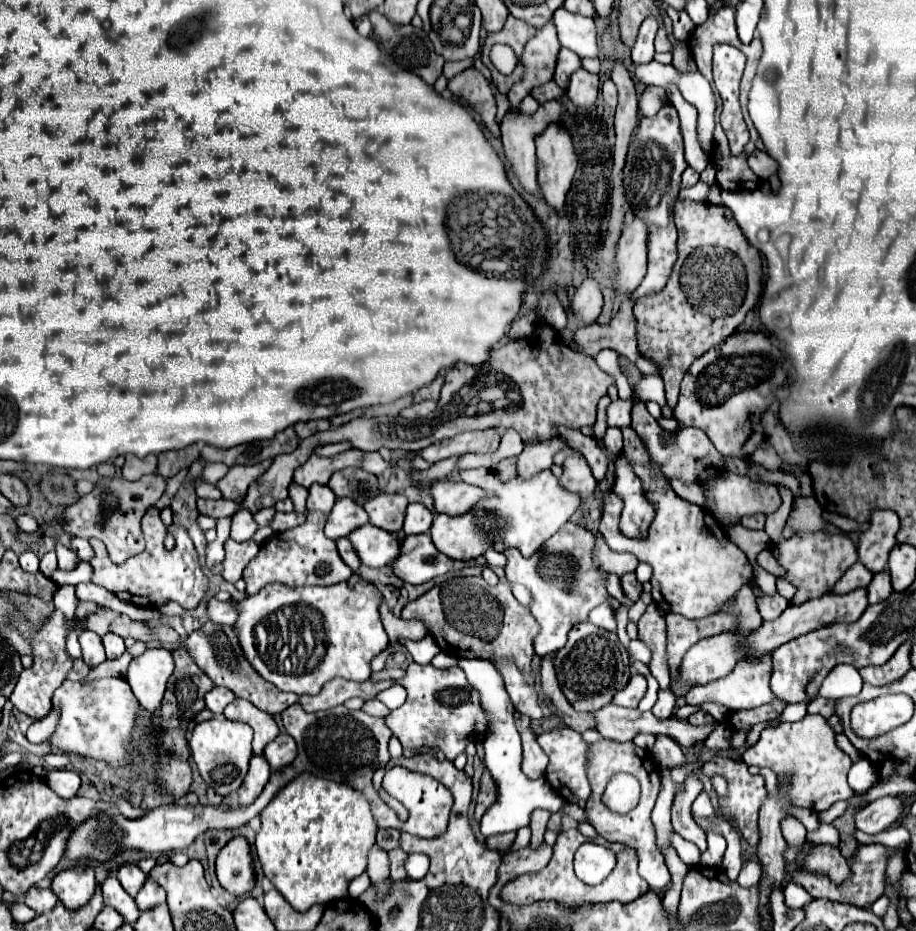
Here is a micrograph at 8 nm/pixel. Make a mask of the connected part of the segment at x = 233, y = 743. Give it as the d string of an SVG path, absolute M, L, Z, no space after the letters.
M213 717L209 721L195 725L191 739L189 739L191 757L197 763L197 769L203 777L203 781L209 787L213 787L219 795L229 795L231 791L241 787L241 783L247 775L249 759L253 755L251 737L253 737L253 729L247 723L231 721L227 717Z

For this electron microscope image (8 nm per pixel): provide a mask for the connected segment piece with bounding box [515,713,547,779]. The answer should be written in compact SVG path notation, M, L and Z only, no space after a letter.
M515 713L515 723L517 723L517 729L519 729L521 739L523 739L523 767L521 767L523 773L529 779L543 777L545 767L547 767L547 755L543 753L543 749L539 749L537 737L531 733L529 717Z

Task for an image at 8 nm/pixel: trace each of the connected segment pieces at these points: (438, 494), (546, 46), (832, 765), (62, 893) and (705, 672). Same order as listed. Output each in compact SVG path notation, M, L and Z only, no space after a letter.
M439 481L433 485L433 499L435 499L435 511L445 515L465 515L471 509L477 507L479 501L483 501L487 493L475 485L467 483L453 483L453 481Z
M549 21L547 25L543 25L541 29L537 29L535 37L531 37L525 43L523 49L523 57L519 59L525 67L523 79L519 83L515 83L511 87L511 91L507 93L513 109L517 107L517 103L535 87L535 85L543 85L547 81L553 79L553 71L555 71L555 61L557 61L557 53L559 53L559 41L557 41L557 33L555 33L555 25L553 21Z
M805 715L797 723L781 723L779 727L767 727L761 731L757 745L743 753L747 765L771 767L777 777L791 775L791 801L797 807L811 809L815 813L829 809L835 801L849 799L855 791L847 785L847 773L851 759L835 743L835 731L821 715Z
M71 867L63 869L53 877L53 893L61 903L65 903L69 909L79 909L79 905L85 905L91 899L91 893L95 891L95 871L93 867Z
M855 589L855 591L845 593L845 595L827 593L823 597L809 599L801 605L789 605L775 621L763 621L763 625L751 633L741 635L741 633L729 631L729 633L719 633L715 637L707 637L707 639L695 643L685 653L683 665L681 665L683 679L697 683L697 685L705 685L709 681L725 677L747 655L763 657L763 655L773 653L779 645L783 645L783 643L787 643L799 635L805 635L809 631L815 631L819 627L825 627L831 623L853 623L853 621L857 621L863 615L863 611L867 609L867 605L869 603L867 603L867 591L865 589Z

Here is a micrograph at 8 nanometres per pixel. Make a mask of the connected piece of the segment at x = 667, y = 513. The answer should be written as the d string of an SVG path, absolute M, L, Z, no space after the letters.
M623 427L621 431L625 443L623 451L627 457L631 457L635 473L641 477L643 487L647 489L647 497L655 501L655 519L645 539L626 538L619 531L619 511L623 509L623 501L619 501L619 497L609 491L605 493L599 533L603 535L609 549L633 553L639 561L647 561L653 567L653 577L649 583L653 585L653 601L663 613L679 613L687 619L703 619L707 615L715 615L727 601L737 595L743 585L753 579L747 555L735 543L731 543L727 531L711 513L675 495L667 479L657 475L647 447L631 427Z

